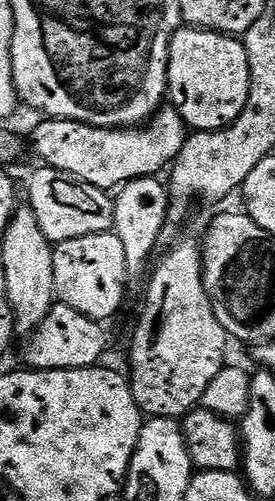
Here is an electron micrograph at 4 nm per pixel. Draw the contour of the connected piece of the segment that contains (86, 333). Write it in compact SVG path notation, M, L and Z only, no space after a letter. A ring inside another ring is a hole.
M55 302L48 317L44 317L38 330L29 336L25 366L35 371L67 371L95 366L106 351L106 335L102 327L99 320L84 317L76 313L76 309Z

